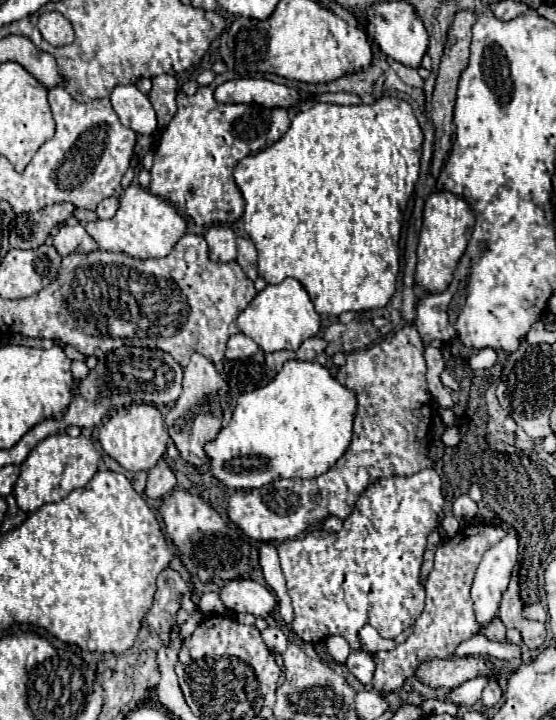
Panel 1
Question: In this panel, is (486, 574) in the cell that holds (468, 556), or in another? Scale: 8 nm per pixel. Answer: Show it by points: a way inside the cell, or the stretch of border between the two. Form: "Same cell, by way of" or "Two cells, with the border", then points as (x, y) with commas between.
Two cells, with the border (475, 612), (471, 597), (471, 587), (476, 570), (484, 554), (505, 537)

